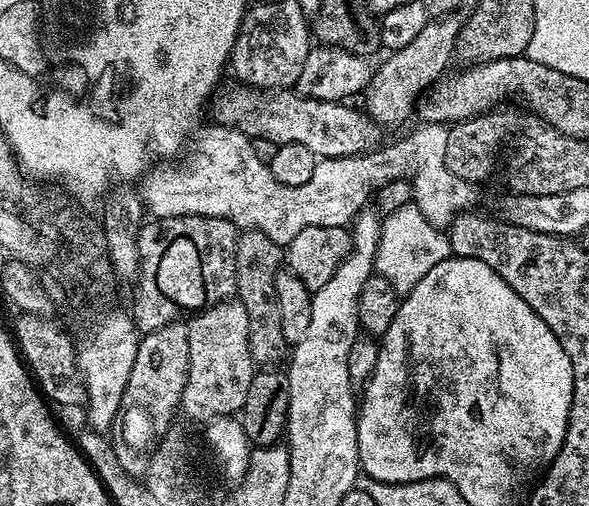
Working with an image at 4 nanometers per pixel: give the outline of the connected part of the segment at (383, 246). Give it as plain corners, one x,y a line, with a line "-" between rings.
416,205
398,208
398,212
390,212
380,223
374,270
377,275
385,277
400,296
409,294
418,280
422,280
422,276
434,268
434,264
442,264
442,260
451,257
453,252
447,233
430,224

